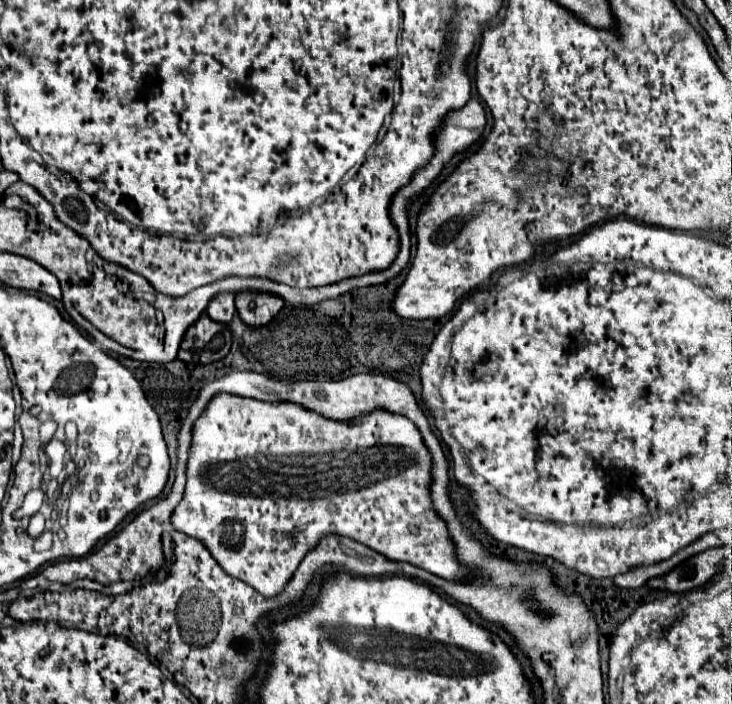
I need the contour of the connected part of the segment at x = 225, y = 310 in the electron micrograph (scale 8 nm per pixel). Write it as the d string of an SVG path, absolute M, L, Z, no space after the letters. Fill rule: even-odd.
M221 294L221 298L213 298L213 302L209 304L207 316L215 322L221 324L231 324L233 316L235 316L235 304L233 304L233 294Z

